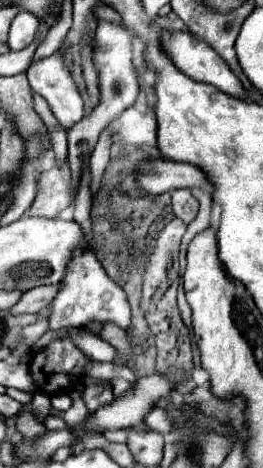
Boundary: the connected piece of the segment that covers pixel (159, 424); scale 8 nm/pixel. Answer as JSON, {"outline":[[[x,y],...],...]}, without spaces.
{"outline":[[[154,406],[154,408],[152,408],[152,412],[146,416],[144,424],[148,424],[152,430],[156,430],[156,432],[160,432],[160,434],[170,432],[172,426],[174,426],[170,414],[168,414],[164,408],[160,408],[160,406]]]}

